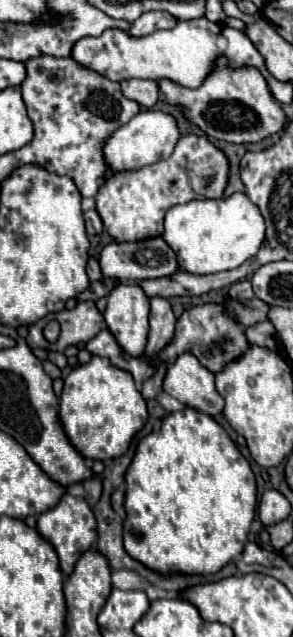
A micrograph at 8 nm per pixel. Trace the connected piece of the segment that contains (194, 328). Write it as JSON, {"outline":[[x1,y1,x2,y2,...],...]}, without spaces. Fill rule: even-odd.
{"outline":[[198,305,186,311,178,319,176,335,172,343,160,353,160,363,174,361,182,351,192,351,206,369,210,369,212,373,218,373,224,369,228,361,238,359,246,351,246,347,248,347,248,341,246,341,244,329,226,315,222,305]]}

